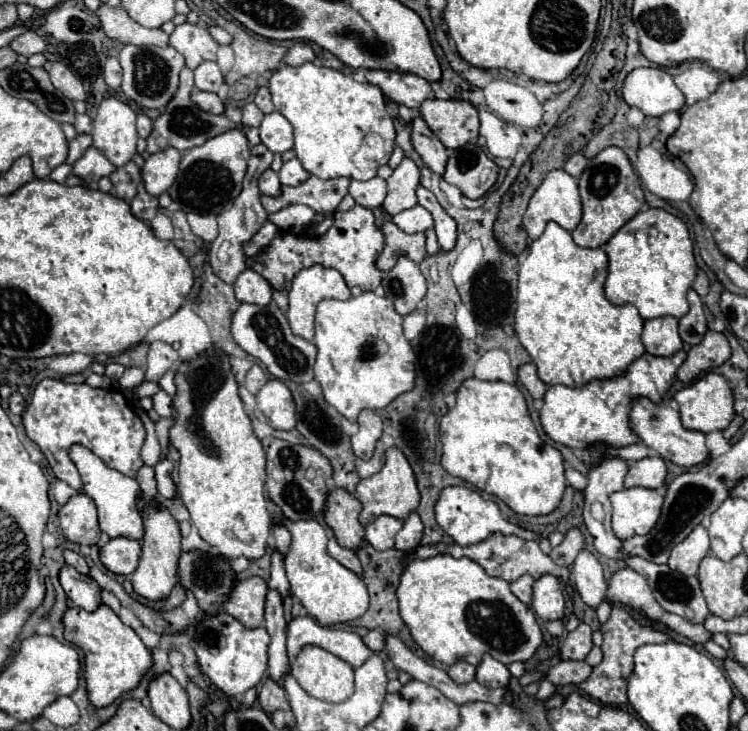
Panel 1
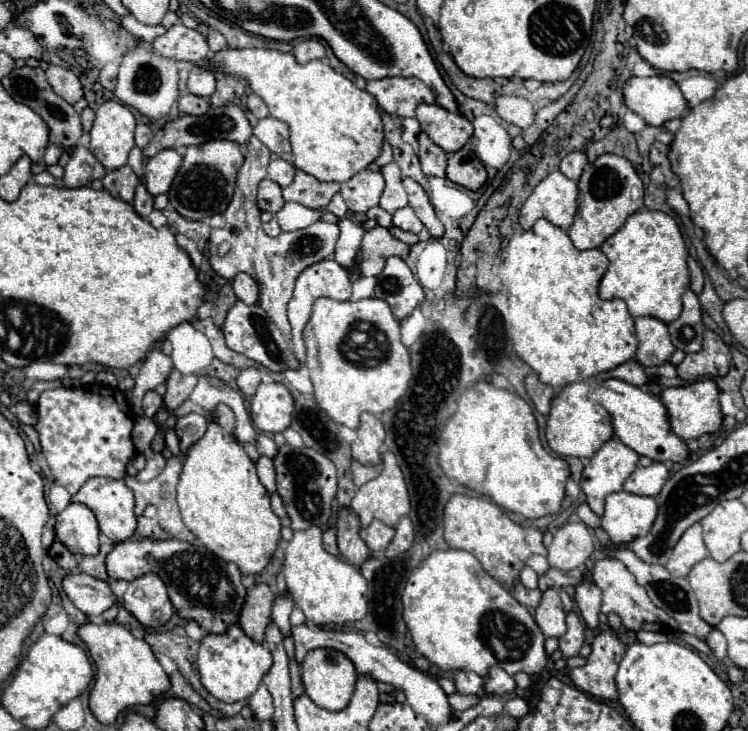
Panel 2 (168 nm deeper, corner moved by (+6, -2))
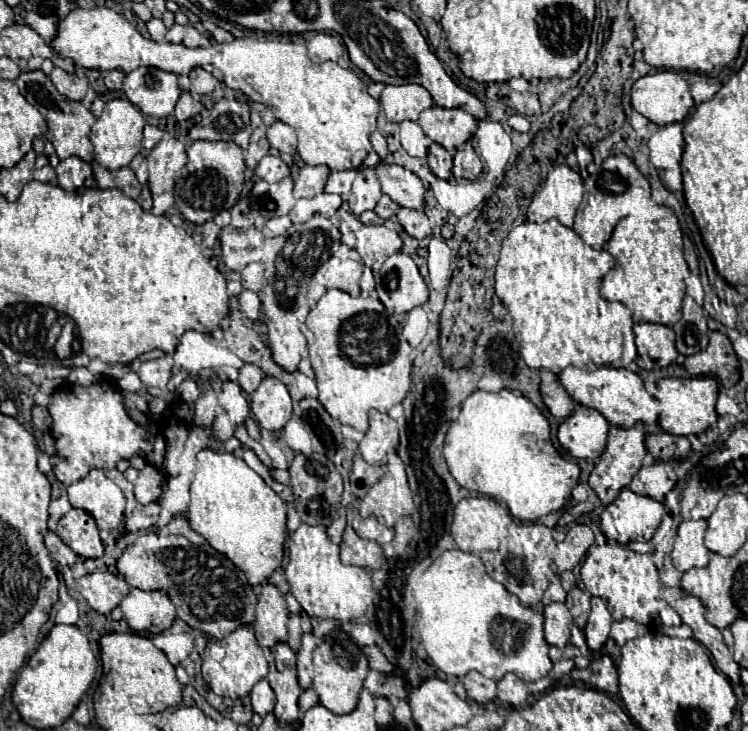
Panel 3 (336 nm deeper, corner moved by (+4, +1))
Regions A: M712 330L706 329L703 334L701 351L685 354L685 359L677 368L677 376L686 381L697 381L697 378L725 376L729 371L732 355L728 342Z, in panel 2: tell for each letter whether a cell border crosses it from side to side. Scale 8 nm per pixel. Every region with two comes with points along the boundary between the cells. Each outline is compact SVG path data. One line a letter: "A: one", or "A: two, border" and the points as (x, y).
A: one

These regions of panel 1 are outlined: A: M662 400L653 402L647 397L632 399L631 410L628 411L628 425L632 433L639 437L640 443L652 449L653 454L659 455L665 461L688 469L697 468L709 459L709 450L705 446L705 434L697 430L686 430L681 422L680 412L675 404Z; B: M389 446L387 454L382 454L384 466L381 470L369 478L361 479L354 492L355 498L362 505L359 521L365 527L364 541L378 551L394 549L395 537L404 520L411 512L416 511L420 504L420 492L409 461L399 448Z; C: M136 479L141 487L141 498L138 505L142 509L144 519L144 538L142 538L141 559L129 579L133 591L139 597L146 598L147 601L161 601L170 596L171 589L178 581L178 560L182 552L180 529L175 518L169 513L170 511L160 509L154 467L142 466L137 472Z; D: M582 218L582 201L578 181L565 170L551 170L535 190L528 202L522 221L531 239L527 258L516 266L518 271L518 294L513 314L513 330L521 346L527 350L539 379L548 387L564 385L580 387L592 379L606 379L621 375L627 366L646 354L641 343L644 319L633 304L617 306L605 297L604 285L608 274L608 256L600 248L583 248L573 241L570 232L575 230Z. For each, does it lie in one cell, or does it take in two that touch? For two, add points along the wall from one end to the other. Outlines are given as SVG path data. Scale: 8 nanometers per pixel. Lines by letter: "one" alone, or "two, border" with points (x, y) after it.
A: one
B: two, border (403, 521), (398, 517), (383, 514), (379, 515), (365, 527)
C: one
D: two, border (569, 233), (556, 221), (550, 221), (544, 227), (544, 230), (531, 241)

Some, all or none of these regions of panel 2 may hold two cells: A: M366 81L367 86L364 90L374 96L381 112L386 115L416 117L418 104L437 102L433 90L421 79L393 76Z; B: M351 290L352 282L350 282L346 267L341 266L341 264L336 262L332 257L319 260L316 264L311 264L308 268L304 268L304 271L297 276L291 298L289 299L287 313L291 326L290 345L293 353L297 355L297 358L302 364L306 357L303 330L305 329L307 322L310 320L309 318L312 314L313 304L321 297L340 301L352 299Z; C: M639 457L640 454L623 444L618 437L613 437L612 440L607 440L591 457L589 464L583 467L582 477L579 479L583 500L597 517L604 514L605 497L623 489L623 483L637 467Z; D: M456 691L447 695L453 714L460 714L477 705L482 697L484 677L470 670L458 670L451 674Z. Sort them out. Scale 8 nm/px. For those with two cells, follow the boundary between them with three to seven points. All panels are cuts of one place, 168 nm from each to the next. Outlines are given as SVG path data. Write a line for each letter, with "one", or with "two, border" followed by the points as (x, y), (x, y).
A: one
B: one
C: one
D: two, border (455, 691), (460, 693), (478, 693), (481, 695)

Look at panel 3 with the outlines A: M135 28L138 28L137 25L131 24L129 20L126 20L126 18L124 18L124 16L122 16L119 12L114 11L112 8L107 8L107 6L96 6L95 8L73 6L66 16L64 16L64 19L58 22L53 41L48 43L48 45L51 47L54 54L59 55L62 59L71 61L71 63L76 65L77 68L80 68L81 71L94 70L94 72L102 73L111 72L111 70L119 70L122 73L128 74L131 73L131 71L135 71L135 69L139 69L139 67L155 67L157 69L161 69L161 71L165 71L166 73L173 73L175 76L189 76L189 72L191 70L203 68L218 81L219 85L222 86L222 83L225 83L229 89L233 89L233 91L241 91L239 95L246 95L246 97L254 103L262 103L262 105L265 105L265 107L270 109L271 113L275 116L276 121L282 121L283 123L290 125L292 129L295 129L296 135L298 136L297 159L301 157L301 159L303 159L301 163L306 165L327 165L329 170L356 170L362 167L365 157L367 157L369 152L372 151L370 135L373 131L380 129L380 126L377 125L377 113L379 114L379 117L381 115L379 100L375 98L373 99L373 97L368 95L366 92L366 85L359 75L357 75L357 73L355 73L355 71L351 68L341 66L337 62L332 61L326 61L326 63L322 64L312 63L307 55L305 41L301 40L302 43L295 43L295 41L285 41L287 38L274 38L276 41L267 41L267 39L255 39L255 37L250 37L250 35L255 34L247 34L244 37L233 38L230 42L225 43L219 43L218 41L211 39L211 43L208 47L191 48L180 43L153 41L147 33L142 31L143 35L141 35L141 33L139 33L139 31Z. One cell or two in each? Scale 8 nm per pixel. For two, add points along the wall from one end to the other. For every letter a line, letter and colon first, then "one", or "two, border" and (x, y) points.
A: one

